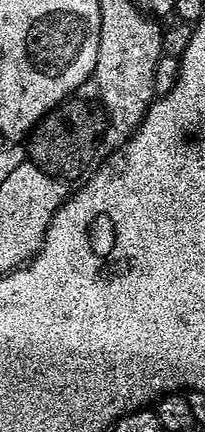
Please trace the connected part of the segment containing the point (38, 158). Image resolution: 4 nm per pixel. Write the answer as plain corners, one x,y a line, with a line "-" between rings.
66,100
60,106
55,107
49,114
44,114
27,135
27,154
31,161
41,168
43,172
62,180
70,180
69,178
77,177
77,179
80,179
82,177
81,169
88,164
89,157
93,154
93,145
96,144
97,137
104,130
107,130
106,115
100,105
94,104
92,106
89,102
73,101
77,100

